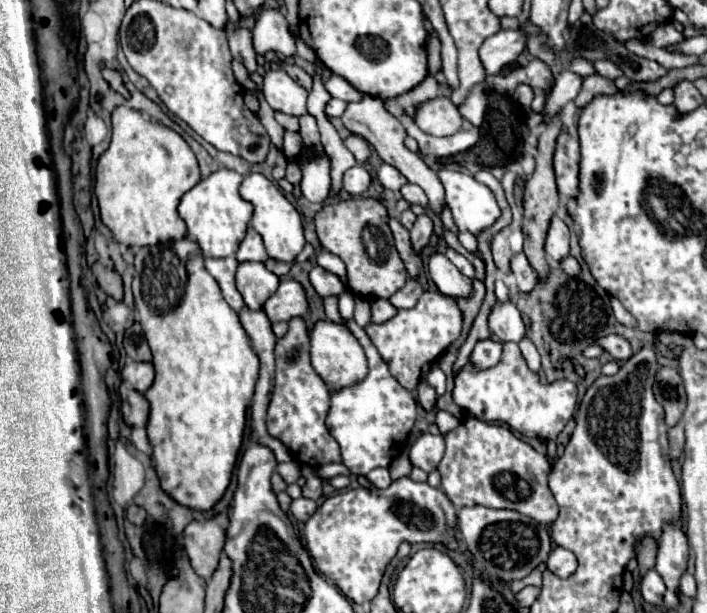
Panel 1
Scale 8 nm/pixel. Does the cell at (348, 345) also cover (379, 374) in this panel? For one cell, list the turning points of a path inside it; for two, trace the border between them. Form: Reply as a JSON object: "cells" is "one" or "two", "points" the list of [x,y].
{"cells":"two","points":[[331,392],[363,382],[363,379],[366,378],[369,372],[364,349],[360,346],[358,339],[351,333],[347,325]]}

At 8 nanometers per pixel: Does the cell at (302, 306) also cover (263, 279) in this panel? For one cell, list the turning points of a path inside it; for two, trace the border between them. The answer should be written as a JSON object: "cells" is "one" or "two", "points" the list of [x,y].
{"cells":"two","points":[[263,311],[263,307],[266,303],[266,300],[268,300],[268,298],[270,298],[270,296],[274,294],[274,292],[278,289],[281,279]]}

